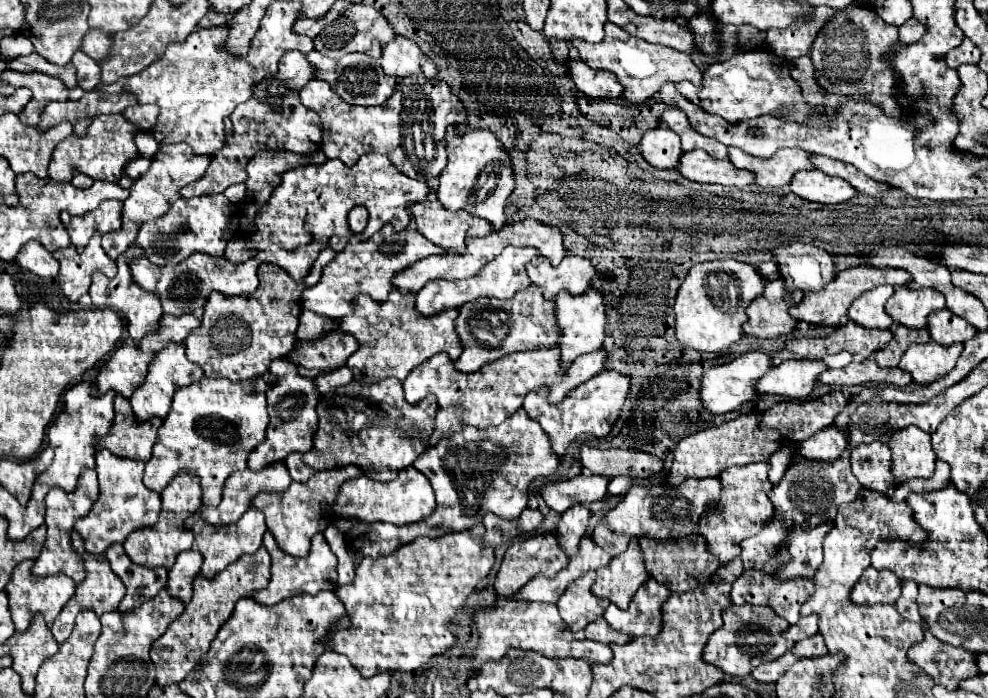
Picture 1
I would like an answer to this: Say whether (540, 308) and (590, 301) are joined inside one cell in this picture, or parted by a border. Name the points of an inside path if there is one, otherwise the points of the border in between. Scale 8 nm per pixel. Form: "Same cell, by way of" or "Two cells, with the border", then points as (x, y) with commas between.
Two cells, with the border (554, 299), (556, 304), (555, 309), (557, 313), (557, 324), (560, 333), (558, 345)

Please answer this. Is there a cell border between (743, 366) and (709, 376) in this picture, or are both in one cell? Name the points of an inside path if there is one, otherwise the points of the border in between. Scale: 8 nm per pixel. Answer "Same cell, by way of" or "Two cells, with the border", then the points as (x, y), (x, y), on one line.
Same cell, by way of (726, 374)

